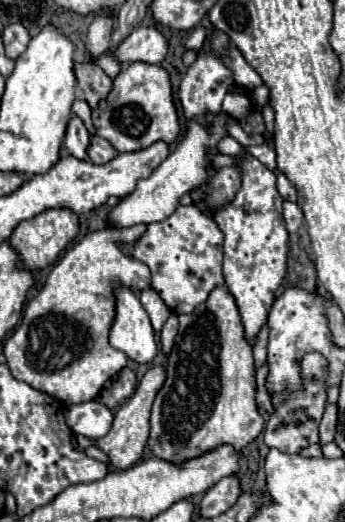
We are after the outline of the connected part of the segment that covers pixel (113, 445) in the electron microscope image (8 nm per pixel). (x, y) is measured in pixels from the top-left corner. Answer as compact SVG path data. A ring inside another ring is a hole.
M162 364L148 368L146 374L144 374L144 378L142 378L140 384L138 384L136 394L134 394L126 404L122 404L122 406L118 408L118 412L114 414L114 422L112 422L110 432L108 432L106 436L94 440L82 435L73 434L75 447L84 451L90 446L95 446L96 448L100 448L100 450L108 456L110 464L112 464L116 470L126 470L126 468L130 468L130 466L142 456L142 452L144 452L144 448L146 448L146 438L148 438L148 432L150 432L150 422L148 422L148 420L150 420L150 408L152 408L152 402L154 402L158 390L162 388L164 380L166 380L166 368L164 368Z

